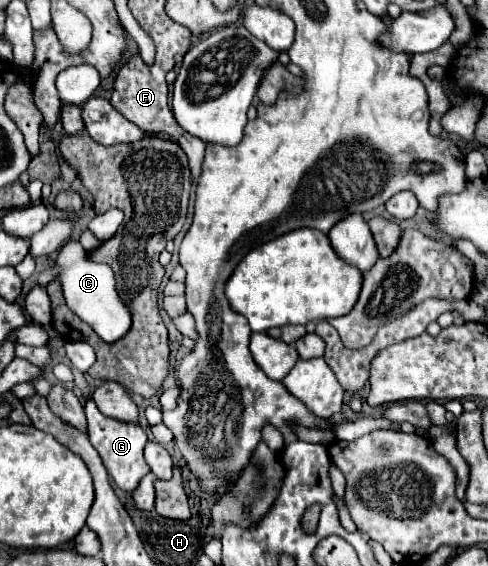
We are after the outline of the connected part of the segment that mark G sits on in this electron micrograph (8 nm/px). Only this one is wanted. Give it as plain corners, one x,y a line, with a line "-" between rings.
92,399
86,401
86,419
88,419
88,439
90,443
94,445
94,449
100,453
110,477
114,479
114,483
122,489
122,491
128,491
132,493
136,487
138,487
138,481
150,473
150,467
148,463
144,461
144,455
142,455
142,449
148,441
146,433
142,431
140,425
132,425
132,423
122,423
122,421
116,421
116,419
110,419
110,417
104,417
98,407
94,405

